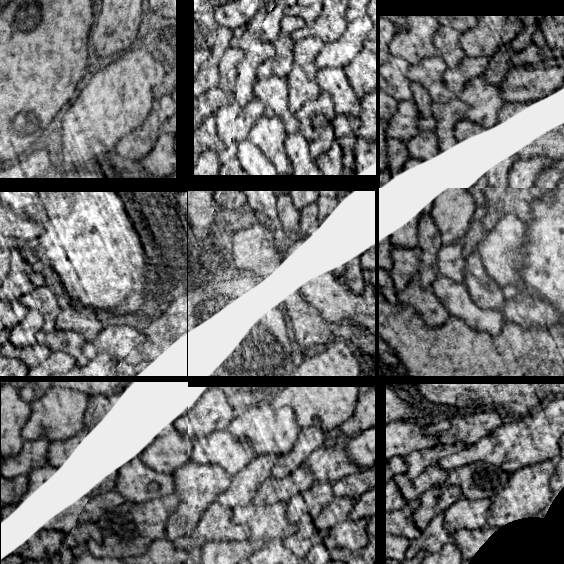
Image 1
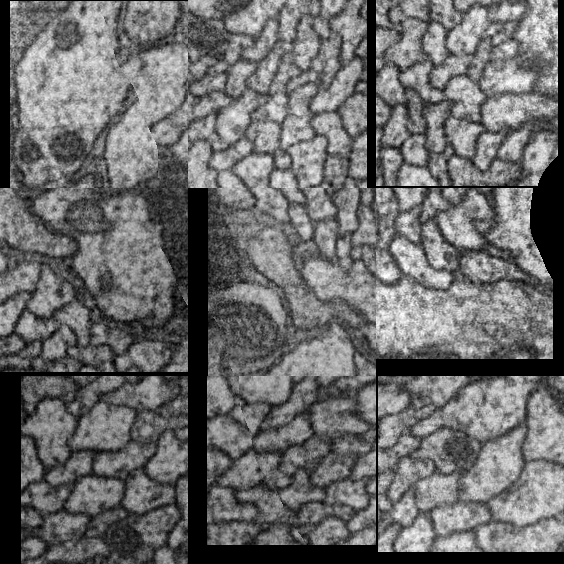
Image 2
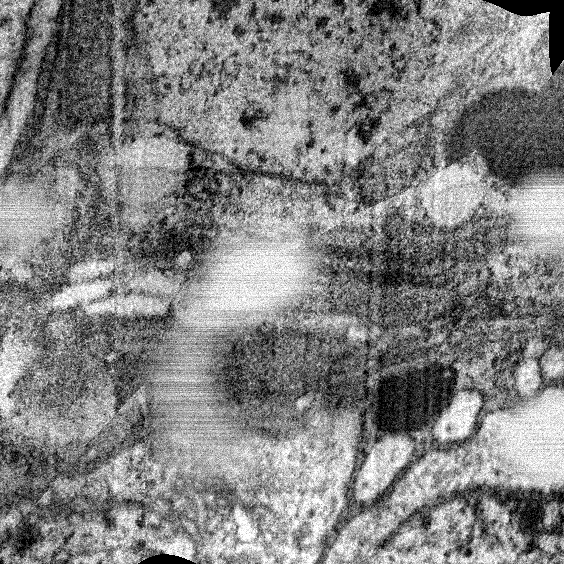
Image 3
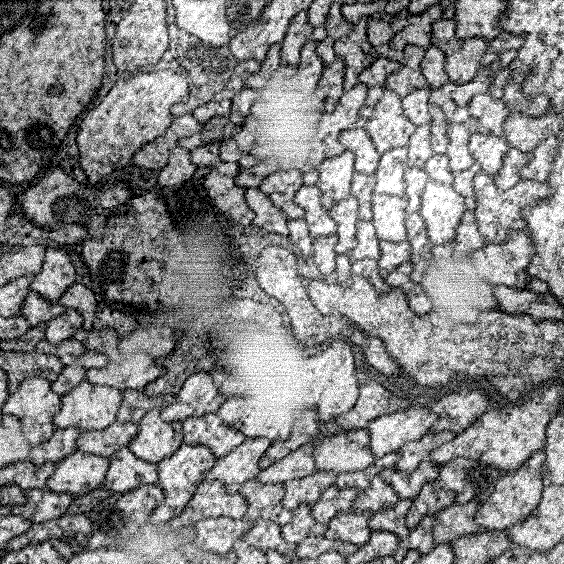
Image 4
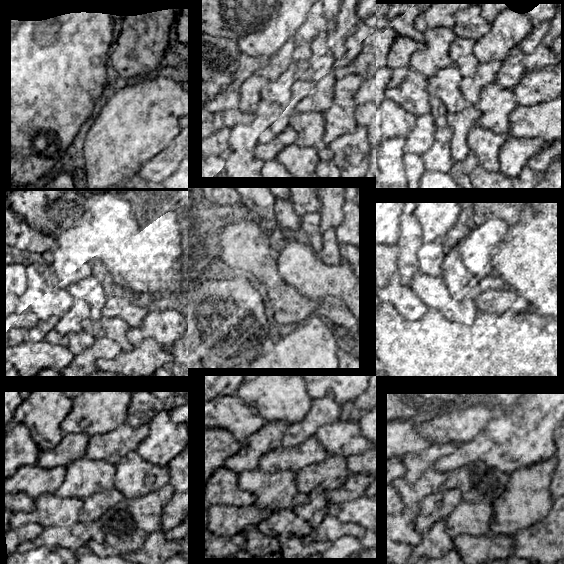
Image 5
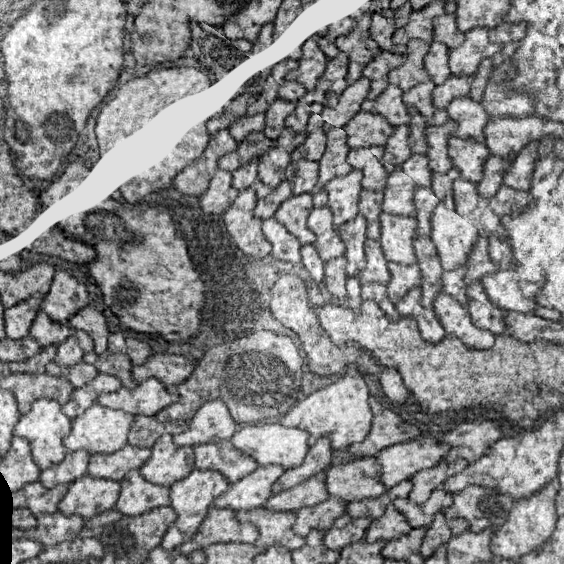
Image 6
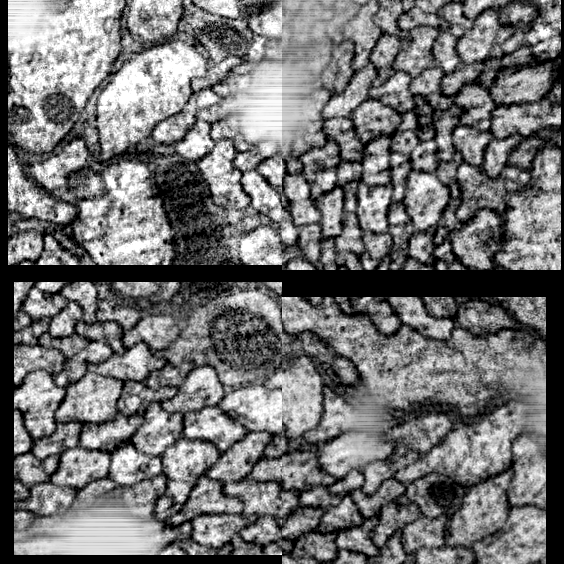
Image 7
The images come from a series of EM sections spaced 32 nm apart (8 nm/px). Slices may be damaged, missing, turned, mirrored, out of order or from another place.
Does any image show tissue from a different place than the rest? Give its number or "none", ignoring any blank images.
3

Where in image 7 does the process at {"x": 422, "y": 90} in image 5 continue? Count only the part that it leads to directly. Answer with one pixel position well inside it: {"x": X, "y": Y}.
{"x": 395, "y": 93}

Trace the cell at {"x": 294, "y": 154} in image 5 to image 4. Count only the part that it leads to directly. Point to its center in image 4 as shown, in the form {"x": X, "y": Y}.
{"x": 281, "y": 187}

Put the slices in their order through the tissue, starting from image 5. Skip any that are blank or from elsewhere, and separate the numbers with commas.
5, 1, 7, 2, 6, 4

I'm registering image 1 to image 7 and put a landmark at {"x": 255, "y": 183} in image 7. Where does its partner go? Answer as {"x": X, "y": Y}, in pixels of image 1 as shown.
{"x": 251, "y": 158}

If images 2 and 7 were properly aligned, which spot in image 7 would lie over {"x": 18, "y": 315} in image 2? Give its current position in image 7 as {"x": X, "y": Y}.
{"x": 26, "y": 291}

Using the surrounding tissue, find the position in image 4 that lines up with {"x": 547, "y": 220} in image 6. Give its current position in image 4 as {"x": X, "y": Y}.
{"x": 563, "y": 209}

